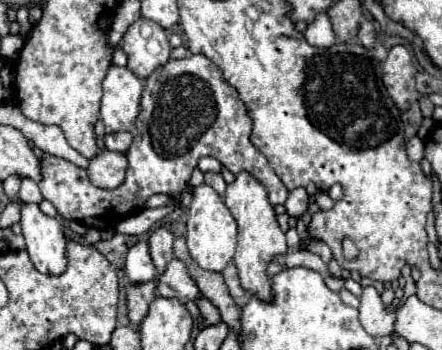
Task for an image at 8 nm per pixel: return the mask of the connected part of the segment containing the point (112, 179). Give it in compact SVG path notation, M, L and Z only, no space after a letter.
M102 151L88 165L90 181L100 189L112 189L112 185L120 185L126 173L126 155L114 151Z

